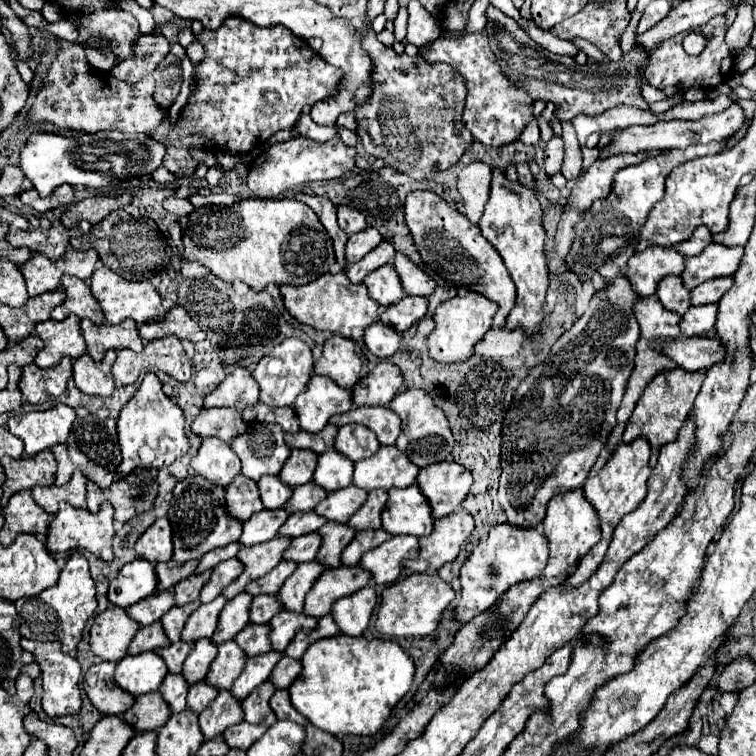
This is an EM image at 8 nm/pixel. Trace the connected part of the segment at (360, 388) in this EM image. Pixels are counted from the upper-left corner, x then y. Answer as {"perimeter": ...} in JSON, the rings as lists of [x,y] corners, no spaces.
{"perimeter":[[[380,362],[352,390],[356,406],[388,406],[402,386],[402,372],[396,364]]]}

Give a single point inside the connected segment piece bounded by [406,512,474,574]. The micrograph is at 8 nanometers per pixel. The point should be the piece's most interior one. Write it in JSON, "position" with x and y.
{"position":[443,545]}

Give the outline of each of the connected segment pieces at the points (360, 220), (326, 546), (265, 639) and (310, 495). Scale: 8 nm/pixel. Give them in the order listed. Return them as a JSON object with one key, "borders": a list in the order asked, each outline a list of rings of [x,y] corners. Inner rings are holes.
{"borders":[[[[338,206],[338,224],[346,234],[356,234],[366,228],[366,216],[352,206]]],[[[326,522],[318,534],[322,536],[322,546],[318,552],[318,558],[322,564],[334,568],[340,566],[340,554],[342,550],[352,542],[352,538],[356,536],[356,530],[348,524],[340,524],[340,522]]],[[[246,624],[240,634],[234,638],[248,656],[258,656],[260,652],[264,654],[270,648],[270,624]]],[[[308,482],[304,486],[296,486],[292,498],[286,502],[286,510],[292,512],[308,512],[314,510],[320,500],[326,498],[326,490],[320,488],[316,482]]]]}

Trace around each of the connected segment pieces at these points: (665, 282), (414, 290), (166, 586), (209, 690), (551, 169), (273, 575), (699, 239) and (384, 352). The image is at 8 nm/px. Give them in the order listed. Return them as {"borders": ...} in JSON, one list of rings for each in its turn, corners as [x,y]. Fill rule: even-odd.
{"borders":[[[[680,276],[662,278],[656,288],[656,296],[666,310],[676,312],[680,316],[690,308],[690,290],[684,288]]],[[[396,252],[394,254],[394,268],[402,280],[404,292],[410,296],[430,296],[434,292],[436,282],[420,268],[416,266],[410,256]]],[[[160,562],[156,564],[156,576],[158,576],[158,590],[170,590],[172,586],[176,586],[180,580],[184,580],[186,576],[192,576],[196,572],[198,562]]],[[[200,680],[196,682],[194,686],[190,686],[190,692],[188,692],[188,706],[190,710],[196,710],[196,712],[202,712],[218,694],[218,688],[208,684],[206,680]]],[[[553,136],[544,148],[544,166],[546,174],[554,174],[560,170],[564,158],[564,143],[561,137]]],[[[282,560],[282,562],[280,562],[274,570],[270,570],[266,576],[262,576],[262,578],[250,582],[250,584],[246,586],[246,592],[252,594],[252,596],[256,596],[256,594],[274,594],[274,592],[278,592],[278,590],[282,588],[284,580],[296,570],[296,566],[298,566],[296,562]]],[[[698,226],[698,228],[694,230],[694,234],[692,234],[686,242],[676,244],[674,248],[676,248],[680,254],[684,254],[684,256],[696,256],[696,254],[700,254],[708,244],[712,244],[712,234],[710,234],[710,230],[708,230],[706,226]]],[[[374,322],[372,326],[368,326],[364,330],[364,342],[372,354],[376,354],[380,358],[388,358],[398,352],[402,336],[396,330],[392,330],[392,326]]]]}

